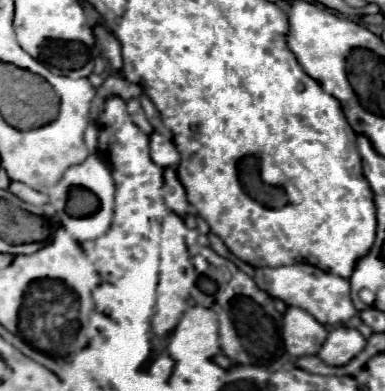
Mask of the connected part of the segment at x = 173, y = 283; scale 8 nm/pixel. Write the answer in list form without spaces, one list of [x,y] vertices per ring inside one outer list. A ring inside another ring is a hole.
[[[171,216],[169,222],[163,224],[163,240],[161,240],[161,272],[159,272],[159,284],[157,284],[157,312],[155,312],[155,318],[153,318],[153,332],[157,336],[163,336],[163,334],[169,334],[181,314],[185,312],[187,304],[189,304],[189,294],[179,294],[179,292],[189,292],[189,286],[191,286],[191,254],[189,254],[189,248],[185,244],[185,236],[187,234],[187,226],[185,222],[179,218],[179,216]]]

